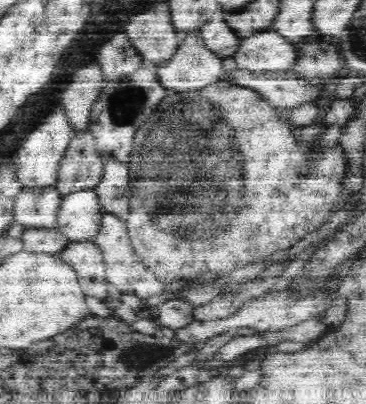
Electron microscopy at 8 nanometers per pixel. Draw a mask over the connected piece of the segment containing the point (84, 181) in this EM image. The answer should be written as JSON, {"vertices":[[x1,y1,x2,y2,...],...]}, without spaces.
{"vertices":[[88,131,77,133,61,162,57,190,68,195,83,189,94,189,103,178,104,163,93,136]]}

